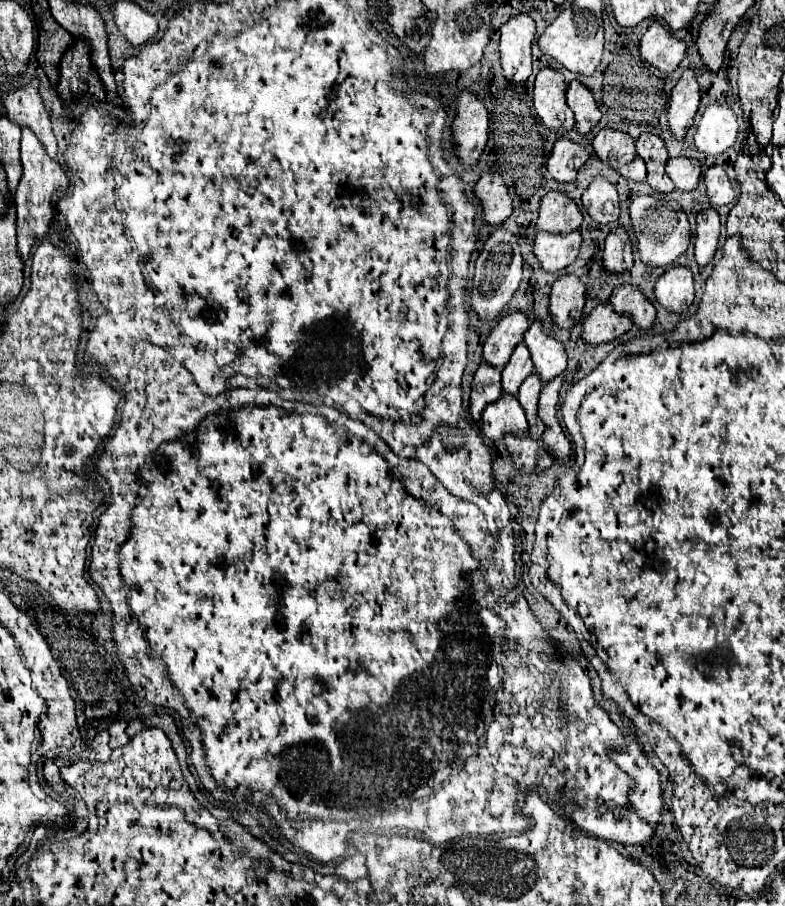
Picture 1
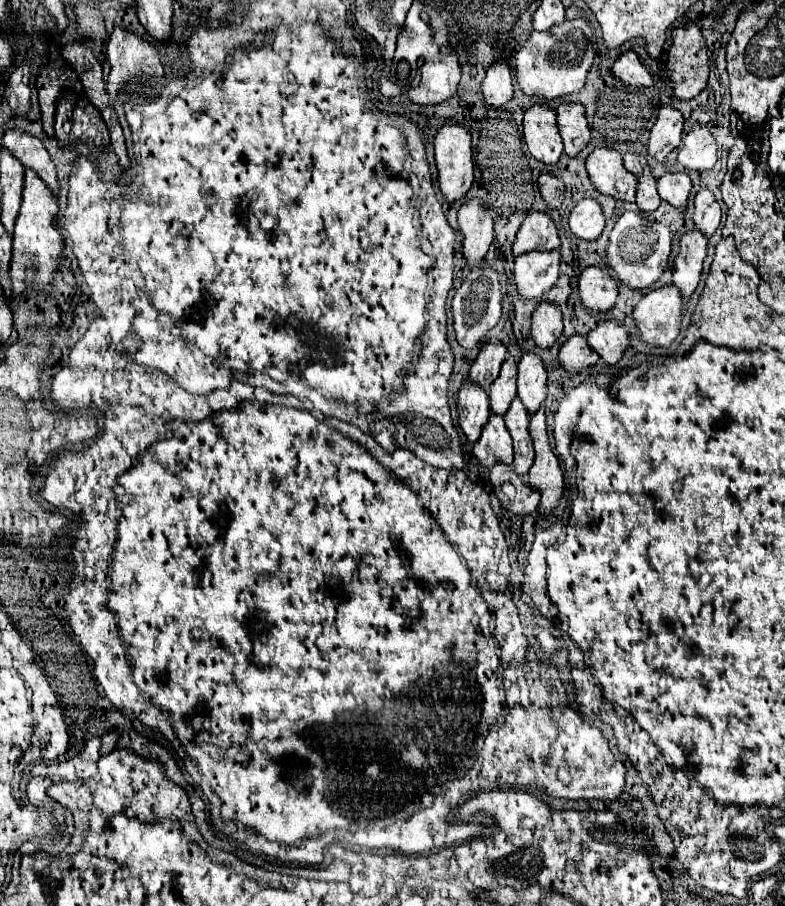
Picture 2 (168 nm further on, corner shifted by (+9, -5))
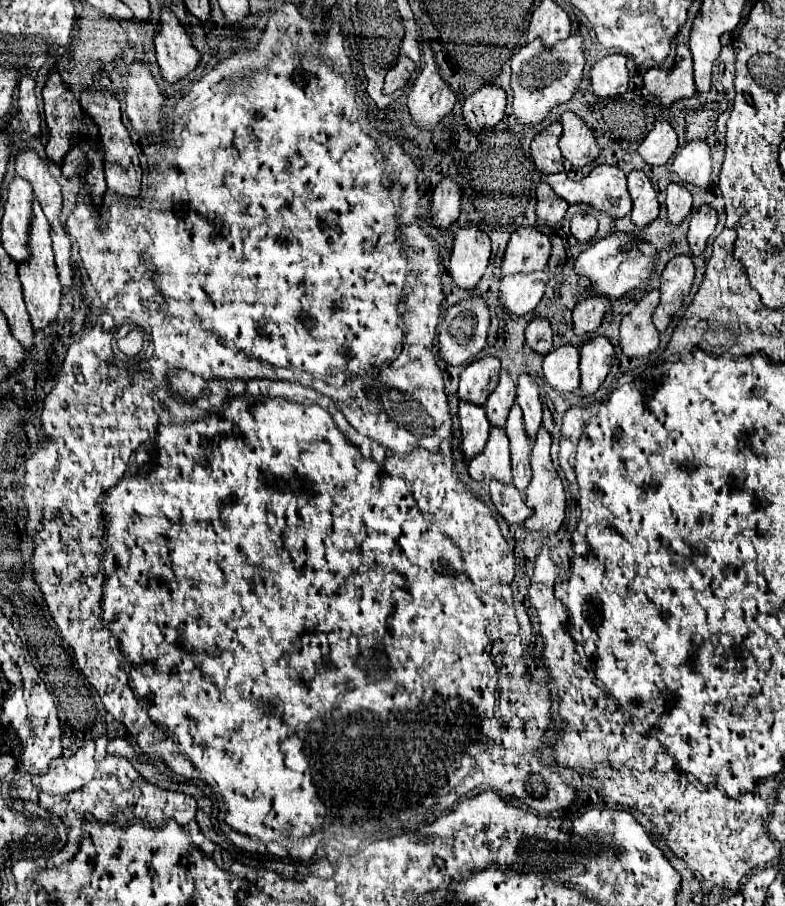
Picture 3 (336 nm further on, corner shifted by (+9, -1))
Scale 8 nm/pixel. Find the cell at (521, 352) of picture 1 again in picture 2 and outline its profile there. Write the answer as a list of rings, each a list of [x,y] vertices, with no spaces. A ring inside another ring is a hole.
[[[509,357],[505,359],[499,377],[489,389],[491,413],[505,415],[515,397],[517,397],[517,363],[513,357]]]

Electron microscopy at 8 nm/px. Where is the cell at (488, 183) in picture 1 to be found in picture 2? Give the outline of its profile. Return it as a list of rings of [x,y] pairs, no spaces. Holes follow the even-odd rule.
[[[471,199],[461,205],[459,231],[463,233],[461,253],[471,267],[477,267],[493,243],[493,219],[479,199]]]

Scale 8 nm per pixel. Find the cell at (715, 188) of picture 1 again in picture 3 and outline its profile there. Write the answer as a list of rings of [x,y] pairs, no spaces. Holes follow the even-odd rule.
[[[701,205],[697,209],[697,213],[691,217],[689,233],[687,233],[687,241],[691,245],[693,255],[703,253],[707,239],[715,231],[715,225],[717,225],[717,211],[711,205]]]

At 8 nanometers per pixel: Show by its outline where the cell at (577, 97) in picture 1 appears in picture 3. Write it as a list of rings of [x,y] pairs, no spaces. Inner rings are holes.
[[[565,111],[561,119],[563,119],[563,137],[559,141],[559,147],[563,157],[575,167],[593,163],[599,155],[593,131],[573,111]]]

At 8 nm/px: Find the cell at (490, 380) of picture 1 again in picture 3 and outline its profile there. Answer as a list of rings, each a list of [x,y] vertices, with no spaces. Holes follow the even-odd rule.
[[[459,401],[459,423],[463,433],[465,457],[471,459],[479,451],[483,451],[489,437],[491,423],[485,417],[483,407],[475,407],[473,403],[461,403],[461,401]]]

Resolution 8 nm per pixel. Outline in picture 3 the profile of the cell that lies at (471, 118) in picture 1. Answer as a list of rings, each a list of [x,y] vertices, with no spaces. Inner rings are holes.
[[[443,177],[439,185],[433,189],[431,215],[433,223],[439,227],[449,227],[459,217],[459,207],[463,201],[463,189],[457,185],[453,177]]]

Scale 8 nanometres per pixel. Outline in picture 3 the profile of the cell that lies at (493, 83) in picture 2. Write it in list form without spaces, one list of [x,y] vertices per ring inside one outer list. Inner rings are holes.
[[[483,85],[463,99],[463,117],[471,129],[497,125],[503,119],[507,93],[495,85]]]

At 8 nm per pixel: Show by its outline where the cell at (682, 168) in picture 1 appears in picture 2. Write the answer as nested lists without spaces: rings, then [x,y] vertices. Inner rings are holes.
[[[667,173],[657,181],[657,191],[663,201],[677,209],[685,209],[691,193],[691,179],[687,173]]]

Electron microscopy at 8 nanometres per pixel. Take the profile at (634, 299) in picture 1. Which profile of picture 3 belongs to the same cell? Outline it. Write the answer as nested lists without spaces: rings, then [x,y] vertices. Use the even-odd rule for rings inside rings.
[[[595,335],[581,345],[581,395],[593,395],[605,381],[617,353],[607,335]]]

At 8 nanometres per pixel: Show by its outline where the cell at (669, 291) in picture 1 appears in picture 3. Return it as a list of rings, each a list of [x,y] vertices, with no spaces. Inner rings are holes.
[[[659,289],[649,291],[621,321],[621,347],[629,357],[645,357],[659,347],[661,333],[653,325],[653,311],[659,305]]]

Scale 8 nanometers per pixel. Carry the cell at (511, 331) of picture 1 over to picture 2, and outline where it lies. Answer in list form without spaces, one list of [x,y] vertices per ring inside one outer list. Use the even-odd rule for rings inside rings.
[[[497,343],[497,345],[483,345],[481,353],[477,355],[475,363],[471,365],[471,371],[467,375],[469,383],[477,383],[481,389],[489,389],[489,385],[497,379],[501,363],[507,357],[507,349]]]

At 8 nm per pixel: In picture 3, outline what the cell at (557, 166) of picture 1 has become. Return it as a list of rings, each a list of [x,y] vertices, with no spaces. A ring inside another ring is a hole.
[[[547,183],[537,185],[537,219],[541,225],[557,225],[567,207],[569,203],[561,199]]]

